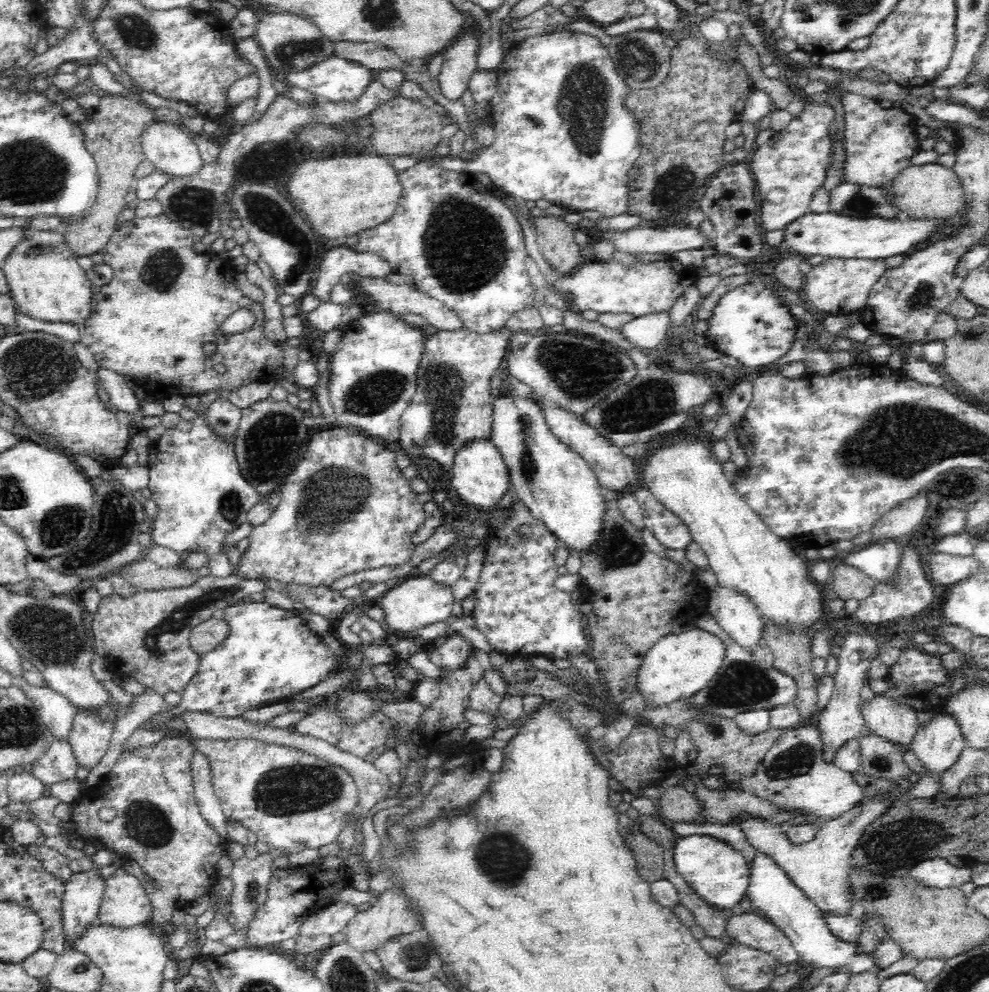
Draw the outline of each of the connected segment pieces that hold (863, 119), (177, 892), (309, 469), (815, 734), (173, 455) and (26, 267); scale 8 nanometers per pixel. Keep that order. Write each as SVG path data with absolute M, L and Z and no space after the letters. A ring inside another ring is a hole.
M826 86L826 94L834 96L844 104L844 144L848 150L848 160L844 164L844 182L886 186L902 168L910 166L910 158L920 150L920 140L916 138L916 118L906 114L900 106L882 106L880 100L868 98L860 92L850 92L846 88Z
M168 738L154 746L132 750L134 754L122 754L110 774L98 786L84 788L80 798L72 806L72 822L74 830L82 838L98 838L106 850L116 854L124 854L130 860L136 860L144 872L154 880L154 884L146 884L148 896L154 904L154 916L150 918L156 926L166 926L176 910L176 904L194 902L200 896L210 896L216 892L216 868L218 860L228 854L226 840L222 838L216 824L212 824L200 810L200 800L196 796L196 780L190 768L190 750L194 744L184 742L184 738ZM102 808L114 808L116 818L110 822L102 822L98 812Z
M334 426L312 430L298 464L278 490L282 496L280 506L272 512L266 524L252 530L250 546L240 562L238 576L332 586L336 578L348 576L356 570L402 564L402 560L414 550L410 540L412 534L426 524L426 512L410 482L402 476L396 458L398 452L394 448L386 448L362 432Z
M798 726L790 732L784 732L776 746L768 750L760 772L744 782L738 782L736 786L760 796L768 796L786 808L808 808L810 812L818 812L826 822L856 808L868 796L868 788L860 784L852 772L838 768L832 760L826 760L824 732L818 726Z
M198 406L196 418L192 420L180 420L178 424L166 428L166 432L150 444L150 492L154 494L152 502L160 508L160 516L152 530L152 540L156 544L162 544L166 548L178 550L178 552L196 552L196 550L208 550L210 554L210 570L212 576L218 580L228 580L234 574L234 566L228 560L228 554L220 548L220 542L224 538L240 528L246 518L248 510L260 504L264 498L260 492L252 488L252 484L244 478L244 472L240 468L238 456L236 456L236 442L230 432L220 432L210 420L210 408Z
M32 230L30 236L8 256L4 276L10 282L12 298L18 302L20 310L40 322L80 328L96 314L96 294L92 294L94 284L88 280L88 272L78 266L76 256L66 250L60 230Z

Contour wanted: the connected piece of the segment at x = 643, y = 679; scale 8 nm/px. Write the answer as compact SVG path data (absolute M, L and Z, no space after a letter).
M698 626L678 634L668 634L652 646L652 652L648 652L640 672L640 690L654 704L666 704L682 698L690 700L700 690L708 688L708 684L716 678L724 666L724 654L726 646L722 640Z

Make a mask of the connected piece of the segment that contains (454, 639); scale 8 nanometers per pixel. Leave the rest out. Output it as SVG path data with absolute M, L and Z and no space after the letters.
M448 634L442 642L428 648L430 660L434 664L438 664L440 668L448 668L452 672L452 676L456 674L456 670L466 668L468 658L472 656L472 652L474 652L472 642L468 642L460 634Z

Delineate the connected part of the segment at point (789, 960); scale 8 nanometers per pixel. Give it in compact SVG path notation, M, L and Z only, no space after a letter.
M728 914L728 936L734 938L738 944L748 948L766 952L778 960L780 966L800 964L800 956L794 950L790 938L780 932L778 926L770 924L766 918L758 918L756 914Z

